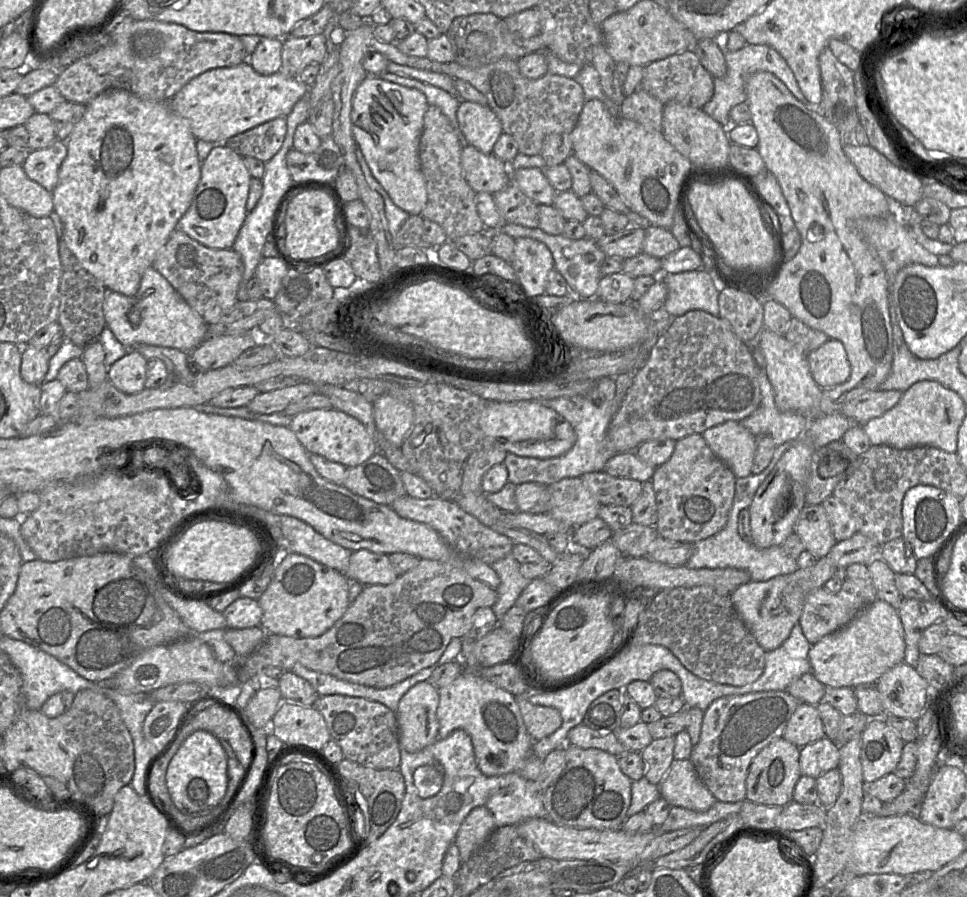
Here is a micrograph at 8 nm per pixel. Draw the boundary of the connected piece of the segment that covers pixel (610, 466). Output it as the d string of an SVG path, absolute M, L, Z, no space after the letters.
M633 451L613 456L605 465L604 472L614 477L640 481L651 480L656 468L641 461Z

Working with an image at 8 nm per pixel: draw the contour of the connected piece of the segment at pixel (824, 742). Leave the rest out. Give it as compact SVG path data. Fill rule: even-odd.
M824 737L800 749L799 765L802 775L817 779L832 769L838 769L839 745Z

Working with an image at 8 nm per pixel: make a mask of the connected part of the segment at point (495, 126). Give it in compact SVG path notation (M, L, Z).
M461 101L456 116L468 144L482 153L491 154L503 133L501 122L495 113L487 105Z

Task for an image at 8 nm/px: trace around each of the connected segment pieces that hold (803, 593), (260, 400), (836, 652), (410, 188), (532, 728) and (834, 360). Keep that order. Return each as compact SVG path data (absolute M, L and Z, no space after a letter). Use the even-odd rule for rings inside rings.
M825 556L808 568L774 577L767 581L751 581L731 593L732 603L738 615L765 651L772 651L789 637L794 625L799 622L807 595L814 589L824 587L834 576L837 567Z
M300 382L295 386L289 386L269 392L260 392L246 407L254 413L281 413L291 403L300 401L314 393L318 393L315 384Z
M877 599L864 608L850 623L841 629L825 635L809 649L811 672L824 685L832 688L855 688L860 684L876 683L889 669L904 661L904 629L898 610L887 602Z
M371 75L361 82L352 100L353 138L374 178L393 203L409 215L420 215L427 203L419 160L419 142L427 108L426 97L421 91Z
M524 696L514 697L532 740L541 740L554 733L561 726L562 718L555 708L532 705Z
M829 339L807 355L811 375L821 389L844 383L851 374L851 366L842 342Z

